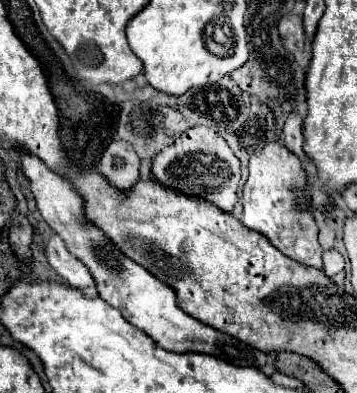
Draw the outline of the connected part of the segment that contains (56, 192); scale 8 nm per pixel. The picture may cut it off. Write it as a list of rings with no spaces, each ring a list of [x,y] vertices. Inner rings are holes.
[[[18,151],[18,157],[24,165],[24,175],[32,183],[32,193],[38,201],[38,209],[44,217],[44,221],[68,243],[68,249],[72,255],[76,255],[84,265],[90,269],[100,297],[110,303],[112,307],[122,311],[122,317],[132,323],[136,329],[144,331],[148,337],[152,337],[160,347],[168,351],[196,351],[196,353],[208,353],[214,357],[220,357],[224,361],[230,361],[234,365],[250,365],[260,367],[266,363],[266,353],[258,351],[256,347],[250,347],[236,337],[230,337],[226,333],[214,331],[212,327],[200,323],[198,319],[190,317],[176,305],[176,293],[162,281],[158,281],[154,275],[150,275],[142,265],[134,263],[132,259],[124,257],[112,245],[104,233],[92,223],[84,219],[82,213],[82,197],[72,189],[68,181],[52,173],[44,163],[40,163],[36,157]]]

